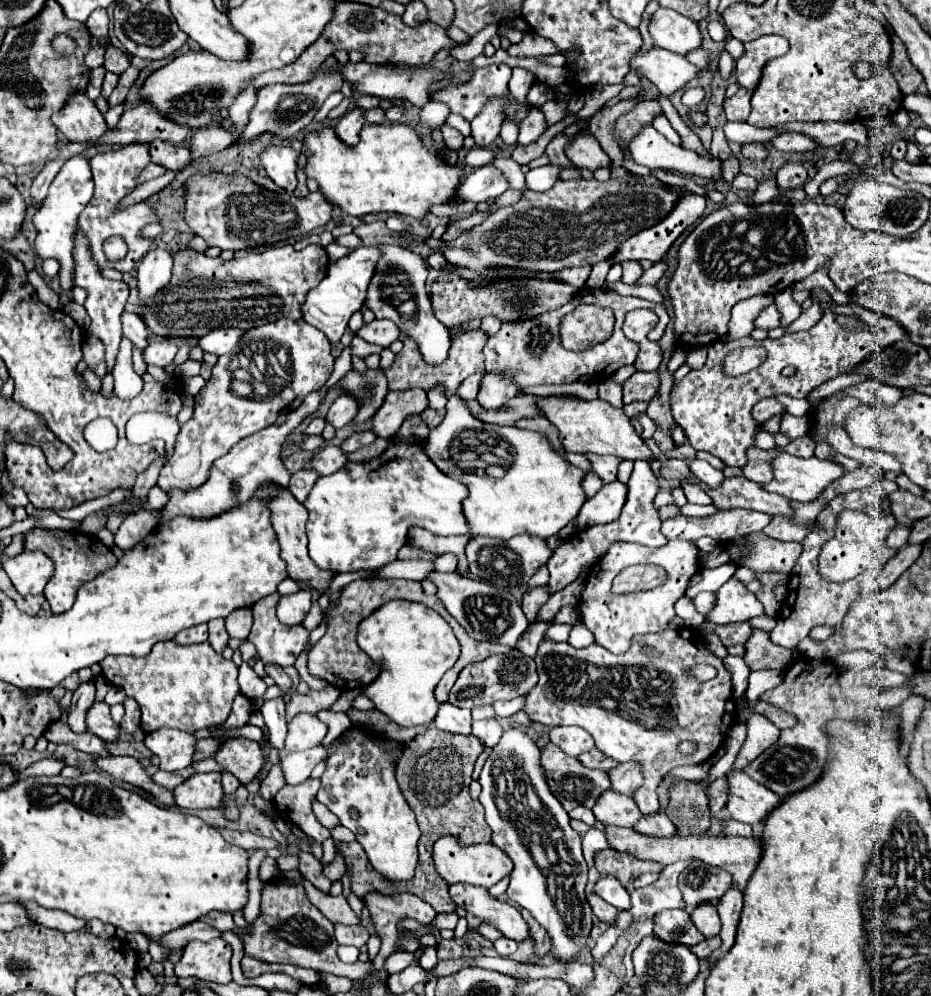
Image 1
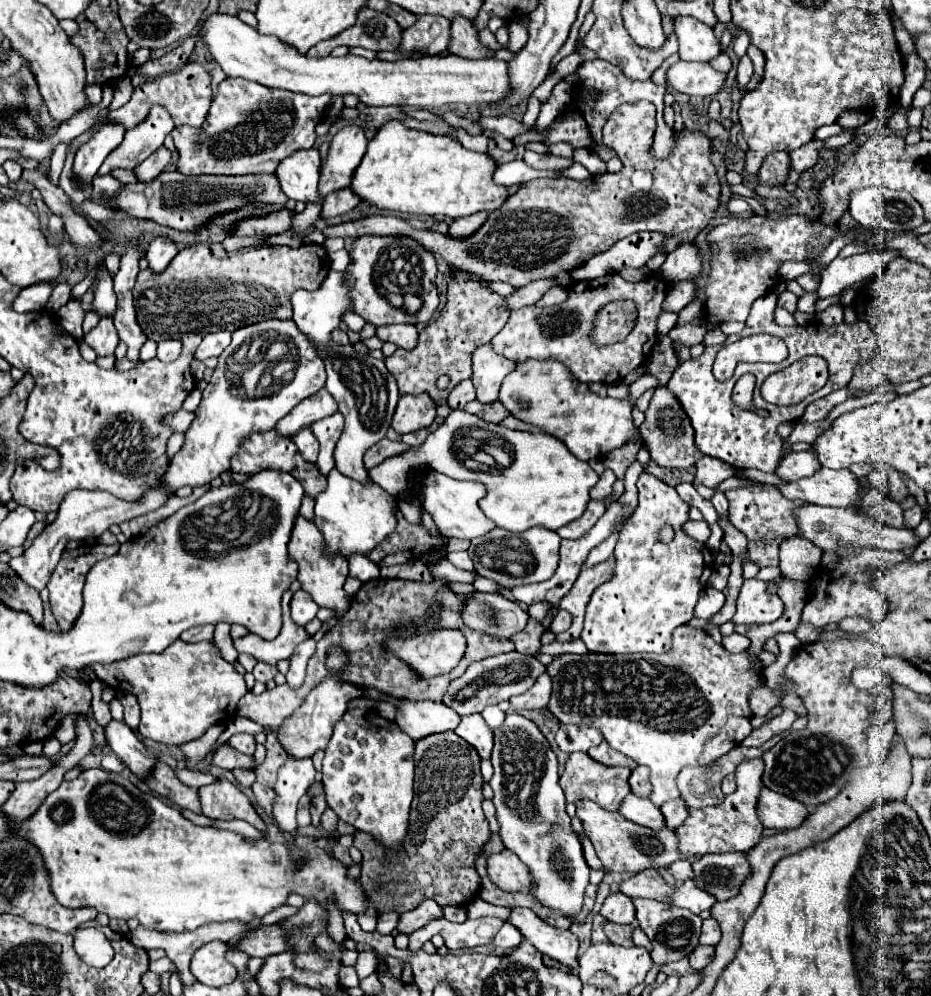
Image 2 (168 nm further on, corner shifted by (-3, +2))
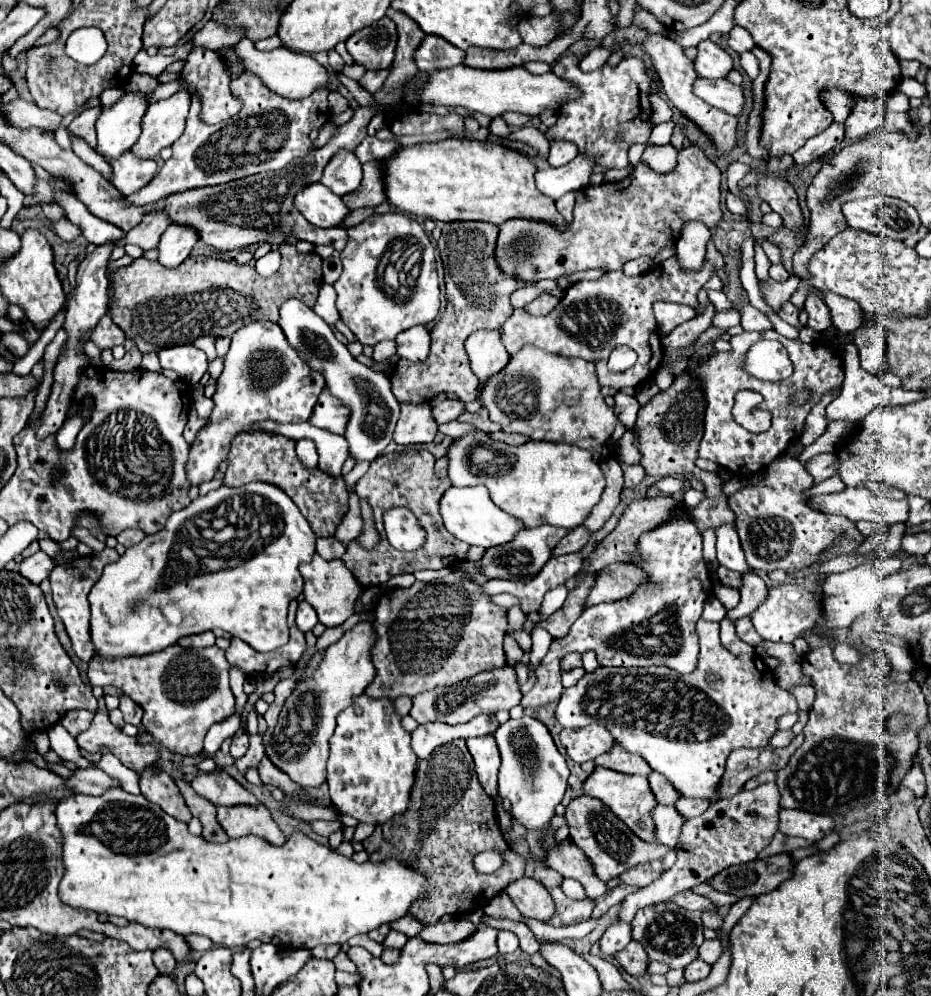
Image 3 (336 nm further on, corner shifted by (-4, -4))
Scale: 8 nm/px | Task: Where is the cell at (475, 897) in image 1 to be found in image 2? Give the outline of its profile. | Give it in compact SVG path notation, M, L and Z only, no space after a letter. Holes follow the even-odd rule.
M515 907L511 909L511 915L507 923L515 925L521 935L535 945L543 955L549 955L551 959L557 959L573 969L577 973L577 947L579 941L571 931L555 929L547 923L543 923L531 909Z

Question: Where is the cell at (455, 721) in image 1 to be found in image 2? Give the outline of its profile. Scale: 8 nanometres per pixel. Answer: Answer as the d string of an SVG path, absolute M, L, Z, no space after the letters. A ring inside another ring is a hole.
M479 713L461 717L461 723L455 727L455 735L465 739L467 743L471 743L481 757L489 757L491 755L493 735L487 729L487 725L485 725L485 721L483 721L483 717Z

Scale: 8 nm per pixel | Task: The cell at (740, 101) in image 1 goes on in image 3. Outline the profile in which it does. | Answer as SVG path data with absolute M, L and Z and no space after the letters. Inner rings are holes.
M746 51L746 53L742 53L742 59L740 59L740 63L742 63L742 67L744 67L744 71L748 73L748 77L750 77L750 79L754 79L754 77L758 75L758 71L760 71L760 65L758 65L758 59L754 57L754 53L752 53L752 51Z

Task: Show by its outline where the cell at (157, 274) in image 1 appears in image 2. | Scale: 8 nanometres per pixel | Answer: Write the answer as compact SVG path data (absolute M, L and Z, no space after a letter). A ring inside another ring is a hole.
M161 235L161 237L155 237L155 239L151 241L151 245L149 245L145 257L147 257L147 261L149 261L149 269L151 269L151 271L163 273L163 271L167 269L167 265L171 263L171 259L173 259L177 253L179 253L177 245L175 245L169 237Z

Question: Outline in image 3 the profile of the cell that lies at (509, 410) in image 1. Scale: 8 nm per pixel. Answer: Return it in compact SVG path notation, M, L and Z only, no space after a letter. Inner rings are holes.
M484 409L476 411L476 413L462 413L458 417L458 421L466 421L466 423L472 423L476 429L484 431L484 433L492 433L492 431L500 431L500 425L488 421L488 415L484 413Z

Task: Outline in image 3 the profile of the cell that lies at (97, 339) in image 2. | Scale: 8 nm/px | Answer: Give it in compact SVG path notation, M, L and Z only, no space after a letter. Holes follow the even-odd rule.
M104 315L100 325L96 325L90 341L96 343L100 349L108 349L108 347L122 345L126 341L126 337L124 337L122 329L110 319L110 315Z

